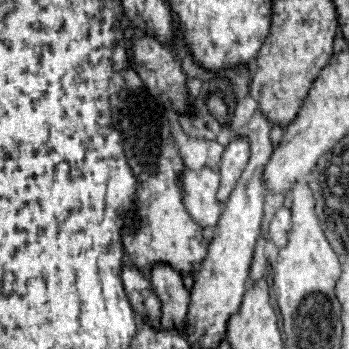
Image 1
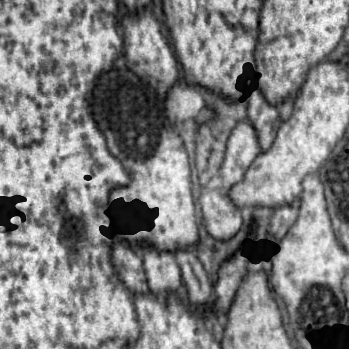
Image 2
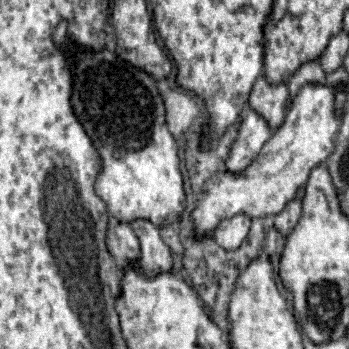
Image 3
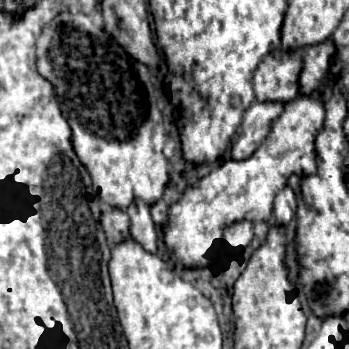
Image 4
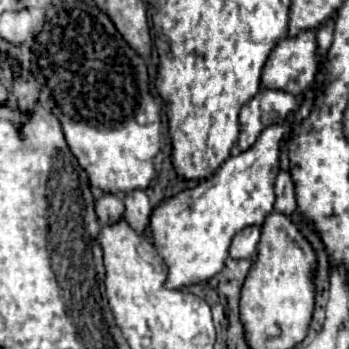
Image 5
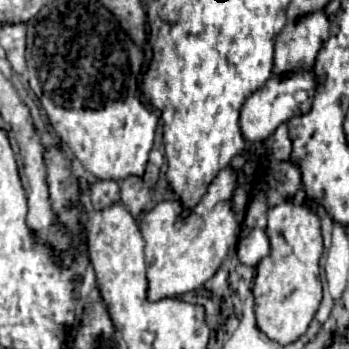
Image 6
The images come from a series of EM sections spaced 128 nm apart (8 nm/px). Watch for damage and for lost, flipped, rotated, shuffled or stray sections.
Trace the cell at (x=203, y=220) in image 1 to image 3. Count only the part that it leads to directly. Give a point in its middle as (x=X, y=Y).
(x=231, y=233)

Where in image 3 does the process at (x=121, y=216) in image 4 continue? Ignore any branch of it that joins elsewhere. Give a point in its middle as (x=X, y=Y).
(x=122, y=242)

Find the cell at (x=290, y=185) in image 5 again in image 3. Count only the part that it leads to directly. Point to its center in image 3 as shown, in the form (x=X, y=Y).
(x=285, y=221)

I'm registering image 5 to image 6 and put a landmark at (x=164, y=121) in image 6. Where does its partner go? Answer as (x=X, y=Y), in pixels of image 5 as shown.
(x=164, y=121)

